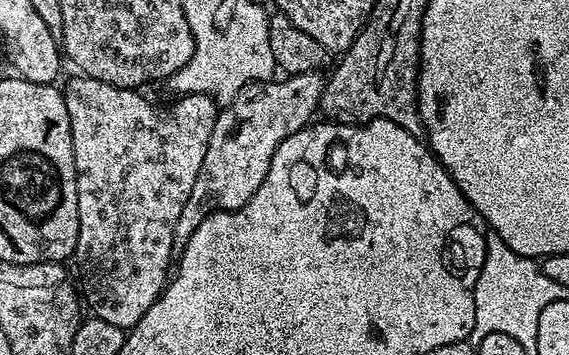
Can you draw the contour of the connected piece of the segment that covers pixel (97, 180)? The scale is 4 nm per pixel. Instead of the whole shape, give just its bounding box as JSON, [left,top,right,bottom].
[62,74,221,333]

